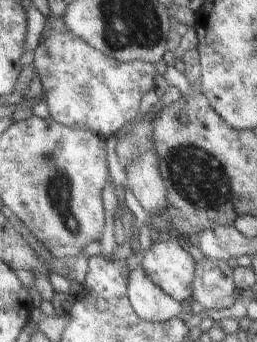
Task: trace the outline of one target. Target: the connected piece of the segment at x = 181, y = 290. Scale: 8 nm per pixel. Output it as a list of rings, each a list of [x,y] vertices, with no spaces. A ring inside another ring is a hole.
[[[159,239],[138,255],[145,274],[165,294],[180,303],[193,296],[189,286],[195,276],[195,260],[176,239]]]

